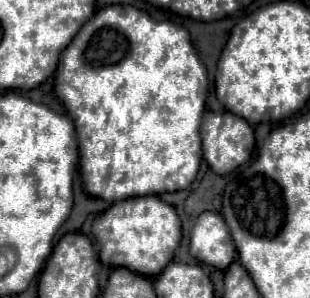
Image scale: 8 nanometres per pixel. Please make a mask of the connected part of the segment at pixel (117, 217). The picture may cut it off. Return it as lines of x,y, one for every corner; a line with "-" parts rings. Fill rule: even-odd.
159,196
130,197
114,203
92,223
98,255
104,265
126,267
144,277
156,277
174,257
182,239
182,225
176,209

